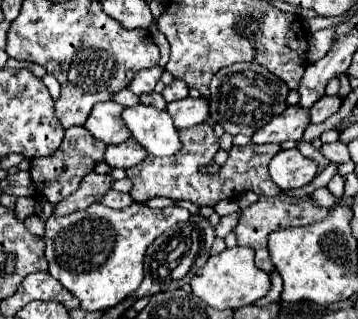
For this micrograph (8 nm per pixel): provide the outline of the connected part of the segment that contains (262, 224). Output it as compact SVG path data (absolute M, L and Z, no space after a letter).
M278 192L276 196L258 196L258 202L250 204L248 208L244 208L240 212L240 220L236 226L236 236L238 236L238 244L240 246L250 246L256 252L256 266L262 268L264 272L272 274L276 272L272 260L270 260L270 252L268 252L268 234L274 230L282 230L282 228L290 228L290 226L306 226L318 220L324 220L330 214L332 208L320 208L314 204L314 200L310 196L288 196L286 192Z

